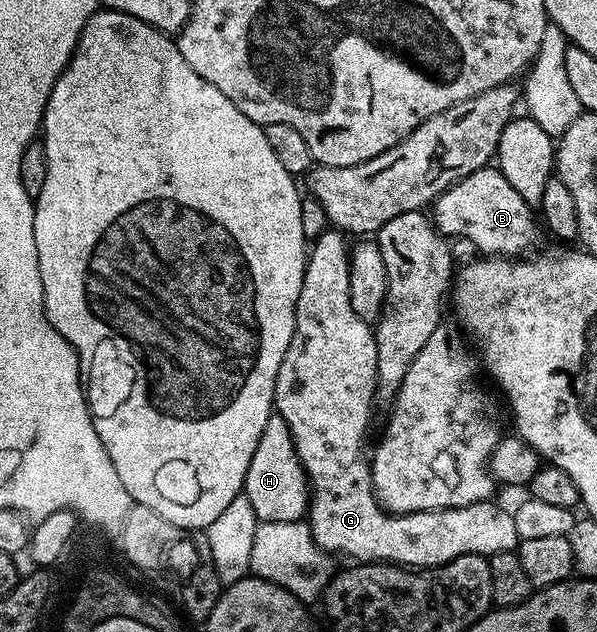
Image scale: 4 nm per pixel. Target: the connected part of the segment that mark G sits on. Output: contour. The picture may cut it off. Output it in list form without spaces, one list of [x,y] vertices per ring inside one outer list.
[[[326,230],[321,233],[320,236],[317,237],[316,240],[312,241],[311,247],[307,252],[307,259],[305,261],[305,273],[303,274],[303,286],[299,290],[299,298],[297,299],[297,305],[295,306],[295,330],[291,334],[291,342],[287,346],[287,354],[283,354],[283,362],[279,366],[279,374],[275,378],[275,394],[273,395],[273,407],[275,409],[276,415],[281,416],[283,418],[283,422],[287,422],[289,424],[289,433],[291,434],[291,438],[295,442],[295,450],[299,454],[299,462],[302,466],[305,467],[305,476],[309,479],[310,486],[310,494],[309,494],[309,510],[307,513],[307,523],[309,525],[309,529],[311,530],[311,534],[313,535],[314,542],[323,549],[327,554],[338,554],[337,552],[342,552],[345,556],[350,556],[350,561],[353,562],[380,562],[382,564],[395,564],[403,568],[412,568],[414,570],[420,570],[423,568],[437,568],[440,564],[446,564],[447,562],[451,562],[455,558],[459,558],[460,556],[483,556],[490,557],[495,554],[499,554],[500,552],[512,552],[516,549],[519,543],[519,537],[517,535],[517,531],[515,530],[515,518],[513,517],[512,511],[507,507],[500,508],[499,505],[493,504],[494,502],[490,502],[489,500],[484,500],[483,502],[479,502],[478,504],[472,504],[471,506],[463,506],[462,508],[444,508],[443,510],[435,510],[434,512],[412,512],[411,514],[407,514],[406,516],[395,516],[392,512],[385,511],[384,508],[381,507],[377,502],[376,496],[373,495],[373,469],[371,467],[370,457],[367,455],[367,448],[365,452],[365,435],[369,432],[369,423],[373,420],[373,408],[375,409],[375,401],[377,399],[377,359],[375,358],[375,338],[373,337],[374,329],[367,322],[363,322],[363,318],[359,318],[359,314],[355,314],[355,310],[351,310],[351,298],[349,297],[349,291],[351,290],[351,274],[349,273],[349,250],[351,247],[350,241],[348,240],[346,233],[340,230]]]

